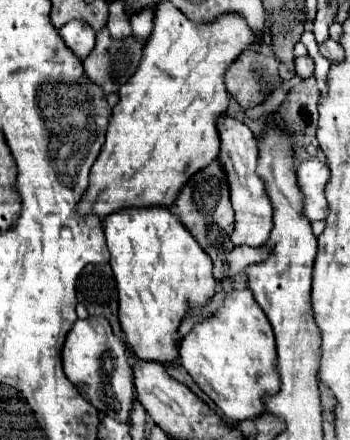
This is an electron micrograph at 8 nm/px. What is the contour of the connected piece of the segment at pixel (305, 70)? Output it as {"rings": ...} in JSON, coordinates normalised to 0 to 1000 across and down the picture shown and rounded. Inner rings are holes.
{"rings":[[[883,125],[849,130],[849,134],[843,134],[843,161],[849,161],[849,170],[866,175],[866,180],[889,175],[889,170],[894,170],[894,134],[889,134]]]}

